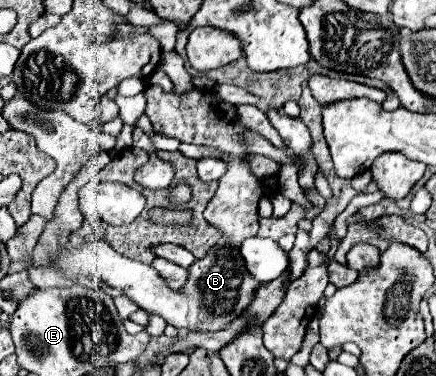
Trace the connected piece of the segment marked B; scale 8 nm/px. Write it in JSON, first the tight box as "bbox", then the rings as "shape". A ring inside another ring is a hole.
{"bbox":[57,85,263,331],"shape":[[[149,85],[145,89],[145,99],[147,99],[147,117],[151,119],[151,125],[153,125],[153,131],[157,135],[165,135],[165,137],[175,137],[179,139],[181,143],[193,143],[193,145],[207,145],[211,149],[217,151],[217,155],[211,155],[211,157],[217,157],[221,161],[227,163],[227,171],[225,175],[219,179],[219,187],[217,187],[217,193],[213,195],[213,199],[209,201],[207,209],[203,211],[203,217],[207,223],[211,223],[215,229],[221,231],[221,239],[215,243],[213,249],[209,249],[209,253],[195,261],[189,269],[189,279],[187,283],[179,289],[179,291],[173,291],[165,285],[163,277],[151,267],[151,265],[145,265],[145,263],[139,263],[139,261],[133,261],[133,259],[127,259],[123,255],[119,255],[115,249],[111,249],[109,243],[105,241],[93,241],[93,243],[87,243],[83,245],[81,249],[75,249],[75,247],[69,247],[69,249],[61,249],[59,251],[59,261],[57,265],[63,267],[63,273],[67,277],[71,277],[73,281],[77,281],[79,277],[87,275],[87,277],[99,277],[103,279],[107,285],[111,287],[117,287],[117,289],[123,289],[125,295],[135,301],[141,309],[145,311],[153,311],[161,317],[167,319],[167,323],[171,323],[173,327],[177,329],[195,329],[195,331],[221,331],[225,329],[235,317],[243,315],[245,309],[251,305],[253,301],[253,295],[255,291],[259,289],[259,281],[255,281],[251,277],[251,273],[247,273],[247,267],[245,267],[245,261],[241,257],[241,243],[247,239],[247,237],[253,237],[259,229],[259,215],[257,215],[257,203],[259,199],[263,197],[263,191],[261,191],[261,183],[259,179],[251,173],[251,167],[247,163],[247,157],[249,155],[255,155],[253,151],[249,151],[245,147],[245,125],[241,125],[239,117],[237,117],[237,107],[235,105],[223,105],[221,101],[217,101],[209,91],[201,91],[201,89],[191,89],[187,93],[175,93],[175,91],[169,91],[165,93],[159,85]]]}

